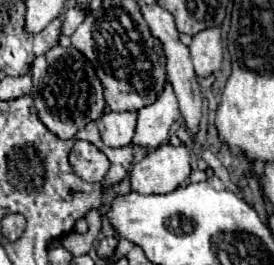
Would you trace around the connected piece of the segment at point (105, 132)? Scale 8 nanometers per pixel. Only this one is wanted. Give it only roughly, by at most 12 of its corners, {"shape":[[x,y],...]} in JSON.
{"shape":[[106,111],[98,119],[108,147],[128,145],[136,111]]}

